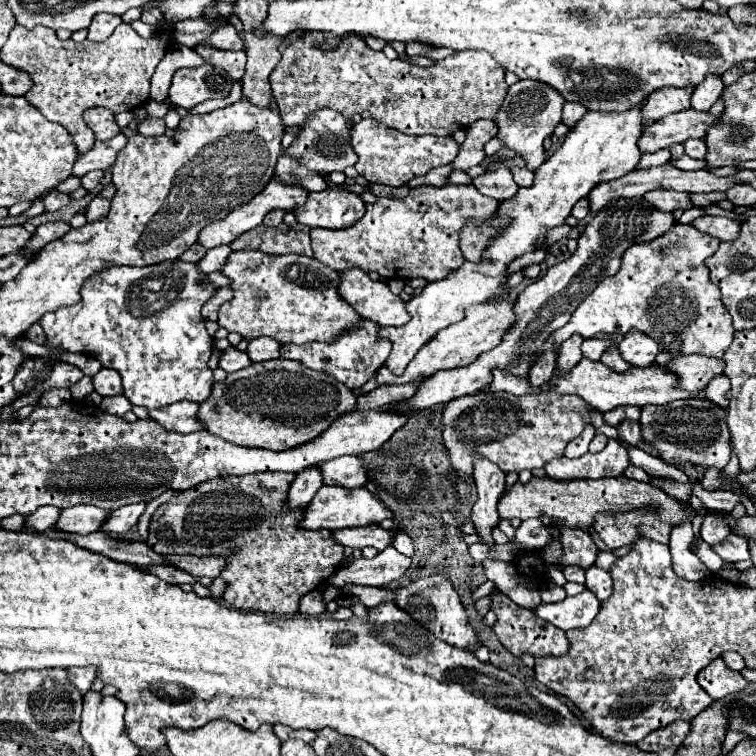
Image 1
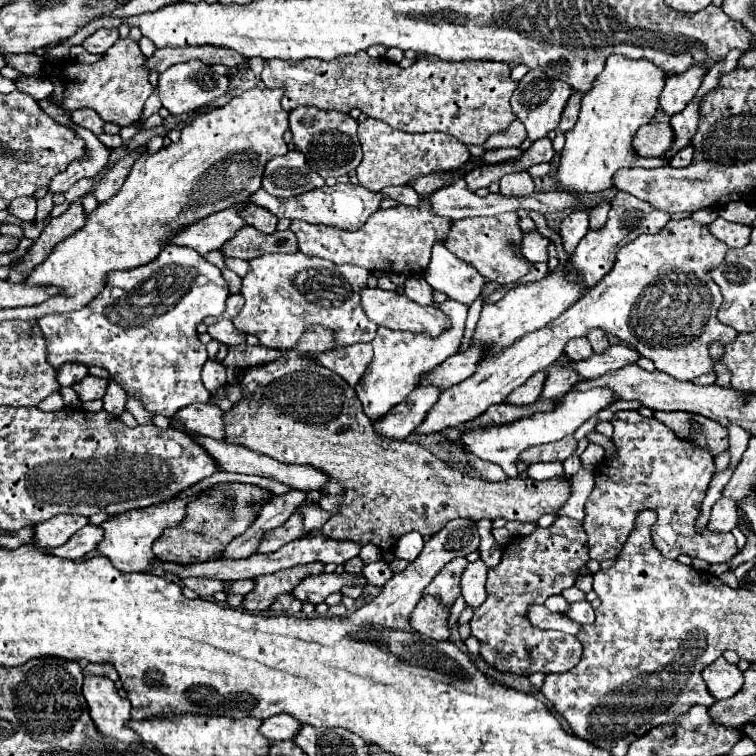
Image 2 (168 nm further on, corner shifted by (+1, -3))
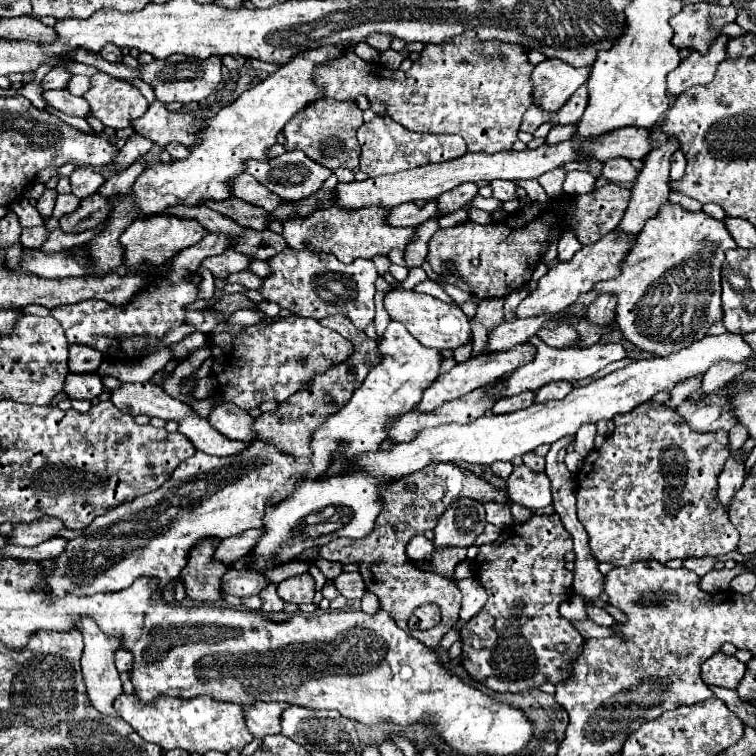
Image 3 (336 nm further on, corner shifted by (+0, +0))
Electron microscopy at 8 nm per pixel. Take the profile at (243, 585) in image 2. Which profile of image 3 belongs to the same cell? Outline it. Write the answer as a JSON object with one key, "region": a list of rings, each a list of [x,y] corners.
{"region":[[[285,564],[285,566],[275,566],[275,568],[267,570],[267,572],[263,572],[263,576],[269,582],[279,584],[279,582],[283,582],[283,580],[287,580],[287,578],[291,578],[295,574],[303,574],[307,570],[309,570],[309,564]]]}

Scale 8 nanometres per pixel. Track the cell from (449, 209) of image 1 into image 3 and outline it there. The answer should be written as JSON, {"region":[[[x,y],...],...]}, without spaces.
{"region":[[[341,208],[317,210],[305,218],[291,218],[283,224],[283,236],[287,244],[295,250],[329,252],[337,256],[343,264],[355,258],[373,258],[375,254],[389,254],[391,250],[405,250],[417,234],[415,226],[397,228],[387,224],[389,208],[363,208],[361,212],[345,212]]]}

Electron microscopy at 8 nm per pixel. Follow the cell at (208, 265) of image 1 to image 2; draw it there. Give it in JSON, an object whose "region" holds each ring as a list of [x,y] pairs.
{"region":[[[226,259],[228,263],[228,269],[232,269],[234,273],[238,273],[240,277],[244,277],[248,271],[250,271],[250,263],[248,261],[242,261],[242,259]]]}

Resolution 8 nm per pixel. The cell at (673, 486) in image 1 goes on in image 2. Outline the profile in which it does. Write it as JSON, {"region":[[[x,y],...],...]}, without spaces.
{"region":[[[618,411],[612,417],[612,425],[612,443],[616,451],[594,469],[594,489],[584,505],[582,527],[588,535],[590,559],[616,559],[628,535],[634,531],[636,515],[650,509],[658,515],[652,525],[652,543],[664,557],[676,559],[684,553],[706,563],[730,561],[738,553],[732,533],[708,529],[696,533],[694,527],[716,469],[714,455],[686,443],[686,439],[668,431],[664,423],[654,417],[642,417],[638,411]]]}

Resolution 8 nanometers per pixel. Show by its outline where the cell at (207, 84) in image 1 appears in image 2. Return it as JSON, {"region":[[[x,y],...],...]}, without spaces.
{"region":[[[198,59],[172,65],[158,77],[158,95],[160,95],[162,107],[166,107],[172,115],[196,111],[196,109],[208,105],[212,99],[224,95],[226,89],[228,89],[228,77],[218,75],[210,65],[206,65]]]}

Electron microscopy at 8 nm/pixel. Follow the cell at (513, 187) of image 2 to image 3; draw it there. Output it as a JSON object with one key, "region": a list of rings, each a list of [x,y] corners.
{"region":[[[493,180],[491,182],[491,188],[493,188],[493,196],[497,200],[517,200],[517,182],[511,182],[511,180]]]}

